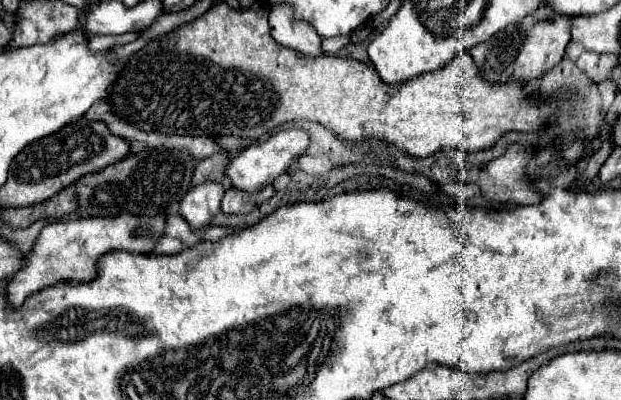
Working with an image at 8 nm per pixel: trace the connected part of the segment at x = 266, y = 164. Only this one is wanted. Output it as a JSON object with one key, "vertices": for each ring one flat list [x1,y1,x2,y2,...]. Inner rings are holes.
{"vertices":[[303,130,277,132,275,136,269,136,267,140,241,150,235,158,229,160,229,164,225,166,227,184,243,192,259,192,267,184,271,184,279,174,283,174,305,152,307,146,309,146,309,136]]}

